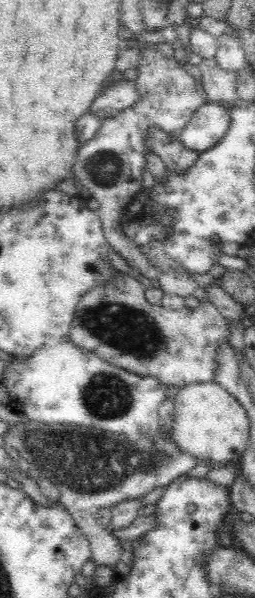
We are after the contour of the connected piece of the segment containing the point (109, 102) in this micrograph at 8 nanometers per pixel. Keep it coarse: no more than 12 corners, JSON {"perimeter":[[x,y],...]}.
{"perimeter":[[136,82],[105,86],[90,106],[106,119],[139,99]]}

